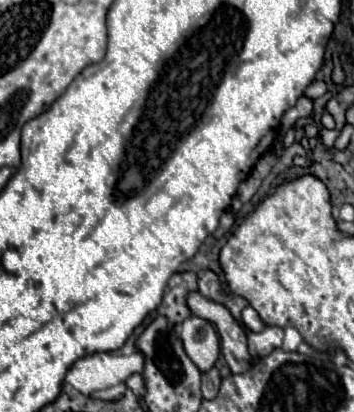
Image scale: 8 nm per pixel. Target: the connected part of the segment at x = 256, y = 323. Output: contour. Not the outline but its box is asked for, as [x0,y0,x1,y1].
[241,305,267,331]

